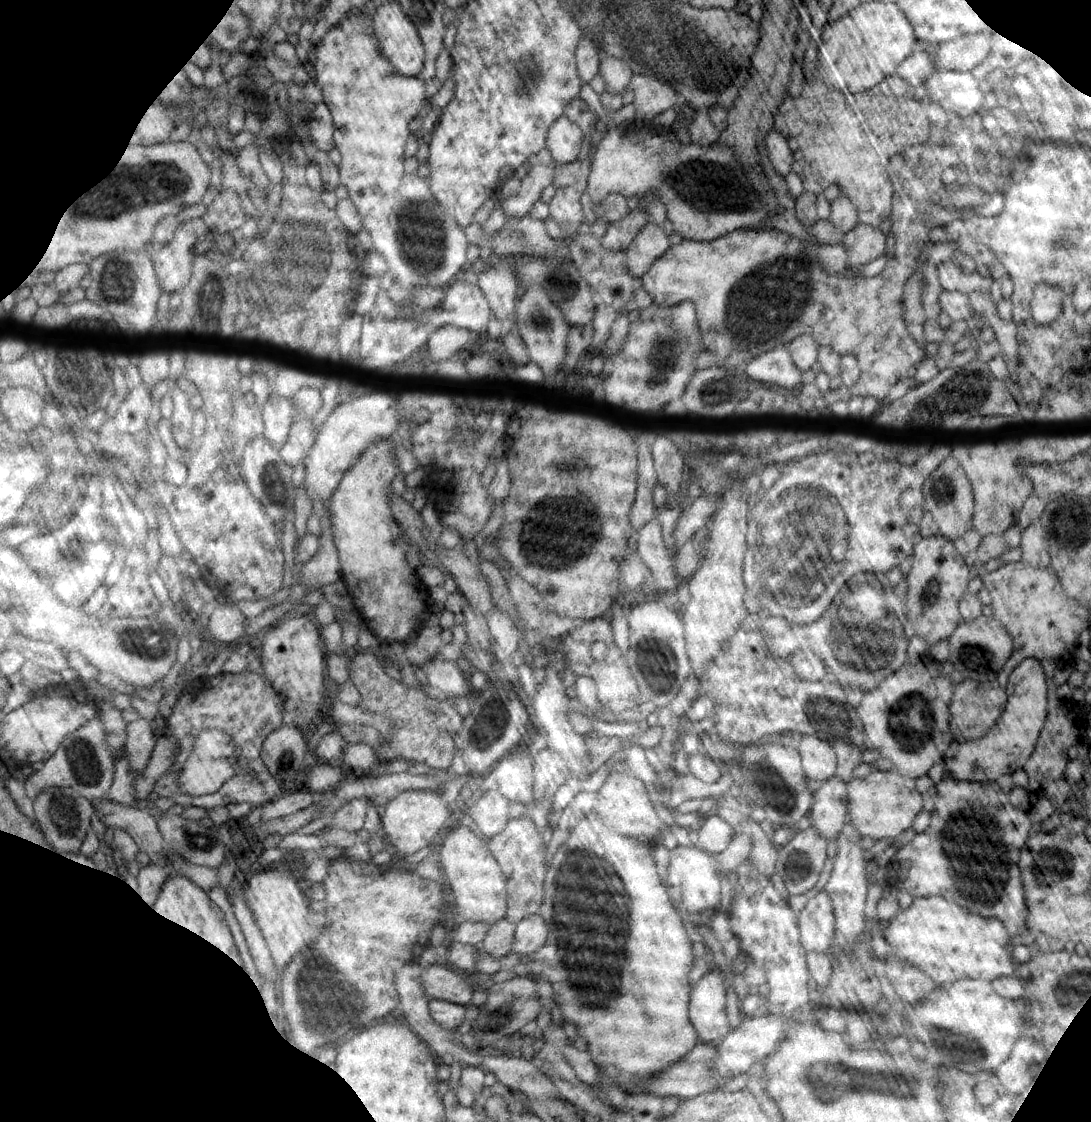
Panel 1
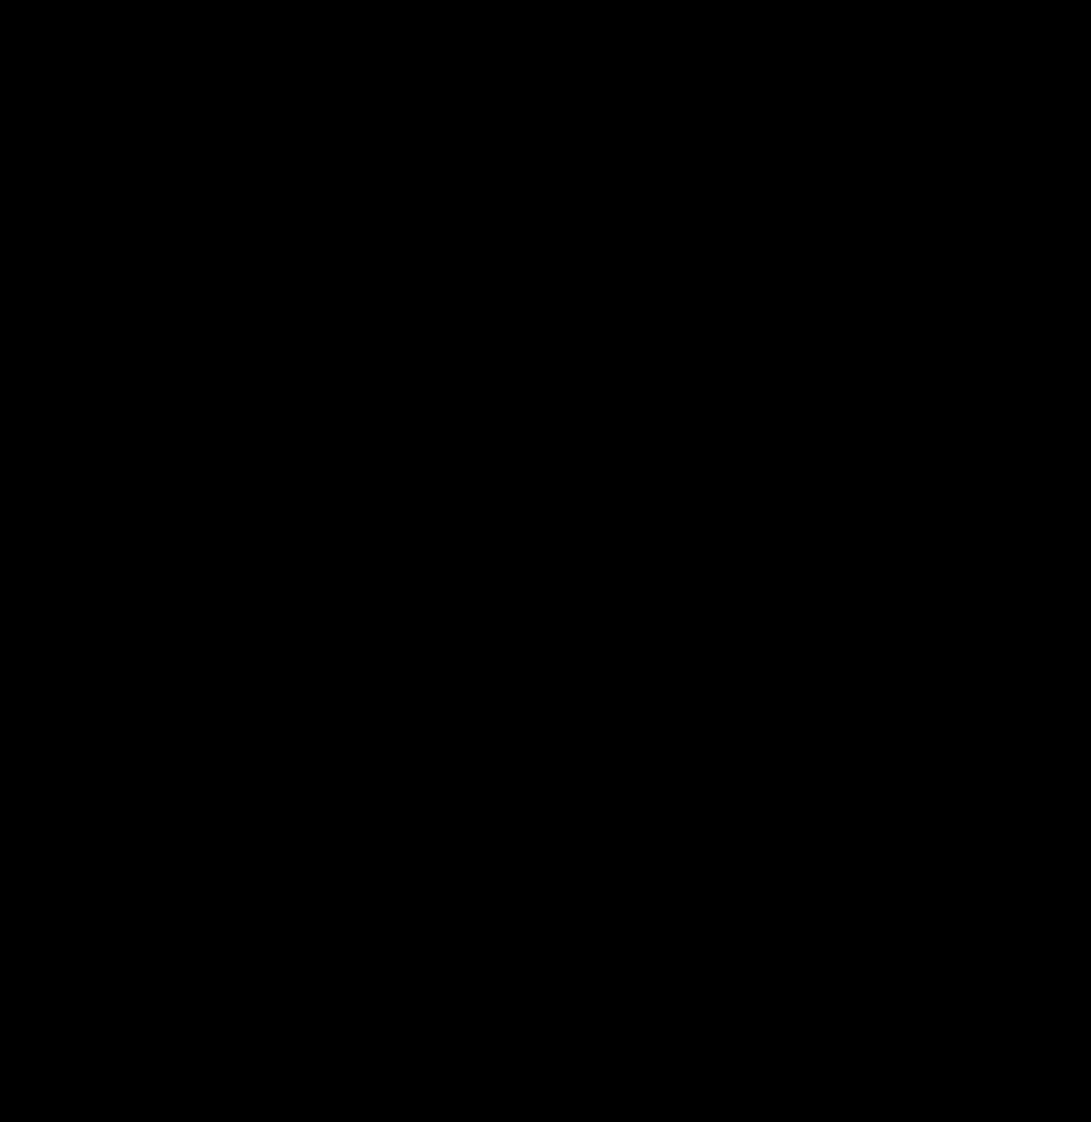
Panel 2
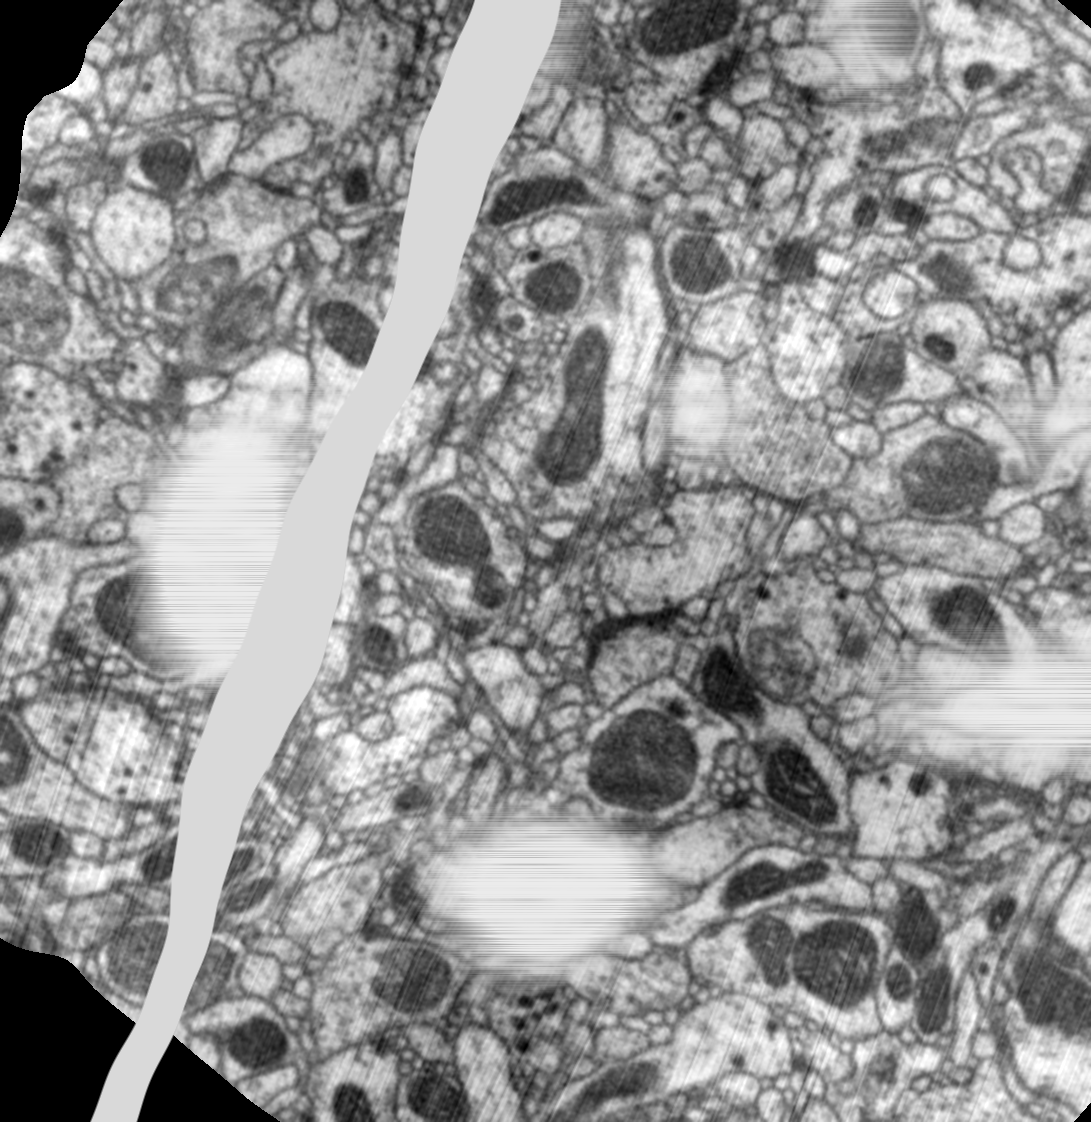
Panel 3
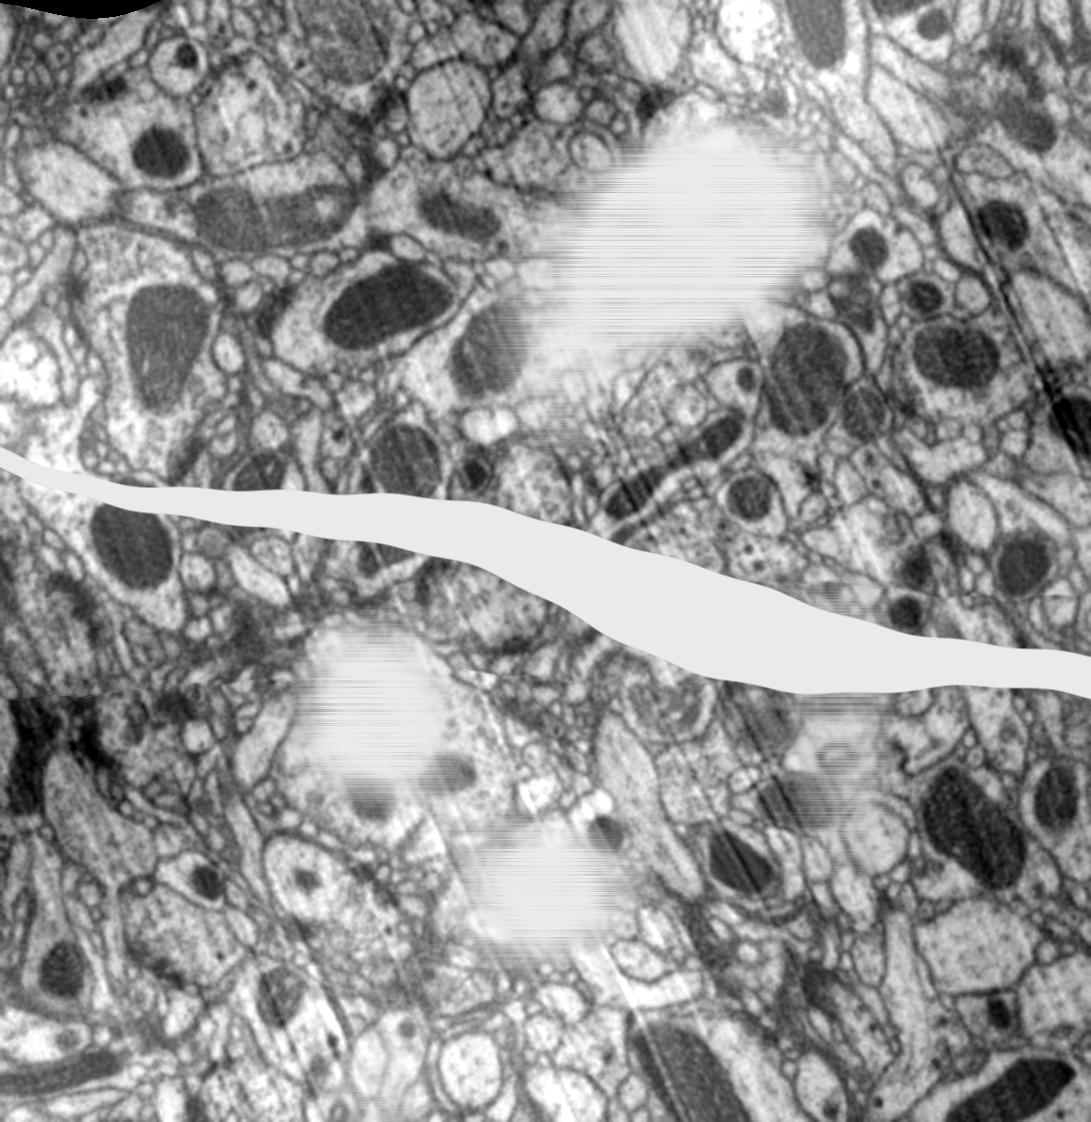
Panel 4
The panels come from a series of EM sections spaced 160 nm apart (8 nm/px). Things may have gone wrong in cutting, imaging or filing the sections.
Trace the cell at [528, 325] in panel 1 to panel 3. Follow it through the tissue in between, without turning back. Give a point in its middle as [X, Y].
[422, 635]

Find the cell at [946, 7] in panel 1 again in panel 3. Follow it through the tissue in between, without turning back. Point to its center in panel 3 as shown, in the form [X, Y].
[82, 202]

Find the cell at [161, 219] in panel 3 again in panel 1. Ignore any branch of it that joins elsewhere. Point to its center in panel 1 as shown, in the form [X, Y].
[873, 43]

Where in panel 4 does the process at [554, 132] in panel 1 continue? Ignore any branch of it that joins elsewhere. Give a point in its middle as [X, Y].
[227, 351]

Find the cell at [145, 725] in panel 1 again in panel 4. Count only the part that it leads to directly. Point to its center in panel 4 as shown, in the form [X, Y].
[172, 1102]

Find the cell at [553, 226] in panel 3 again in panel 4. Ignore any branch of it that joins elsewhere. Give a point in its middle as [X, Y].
[737, 386]

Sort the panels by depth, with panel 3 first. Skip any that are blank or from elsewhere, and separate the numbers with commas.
3, 4, 1

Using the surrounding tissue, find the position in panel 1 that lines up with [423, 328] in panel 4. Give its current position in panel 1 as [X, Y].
[749, 223]

